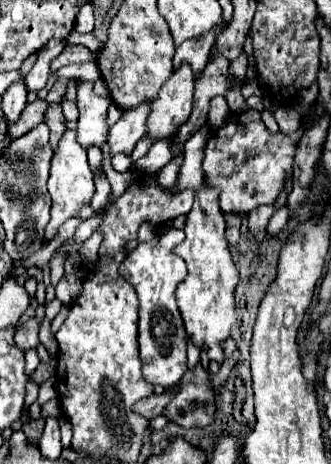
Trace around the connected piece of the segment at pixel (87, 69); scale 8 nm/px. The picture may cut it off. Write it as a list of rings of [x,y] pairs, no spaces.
[[[96,60],[82,64],[70,64],[64,66],[60,68],[56,74],[59,78],[82,78],[91,82],[95,82],[101,77],[98,62]]]

